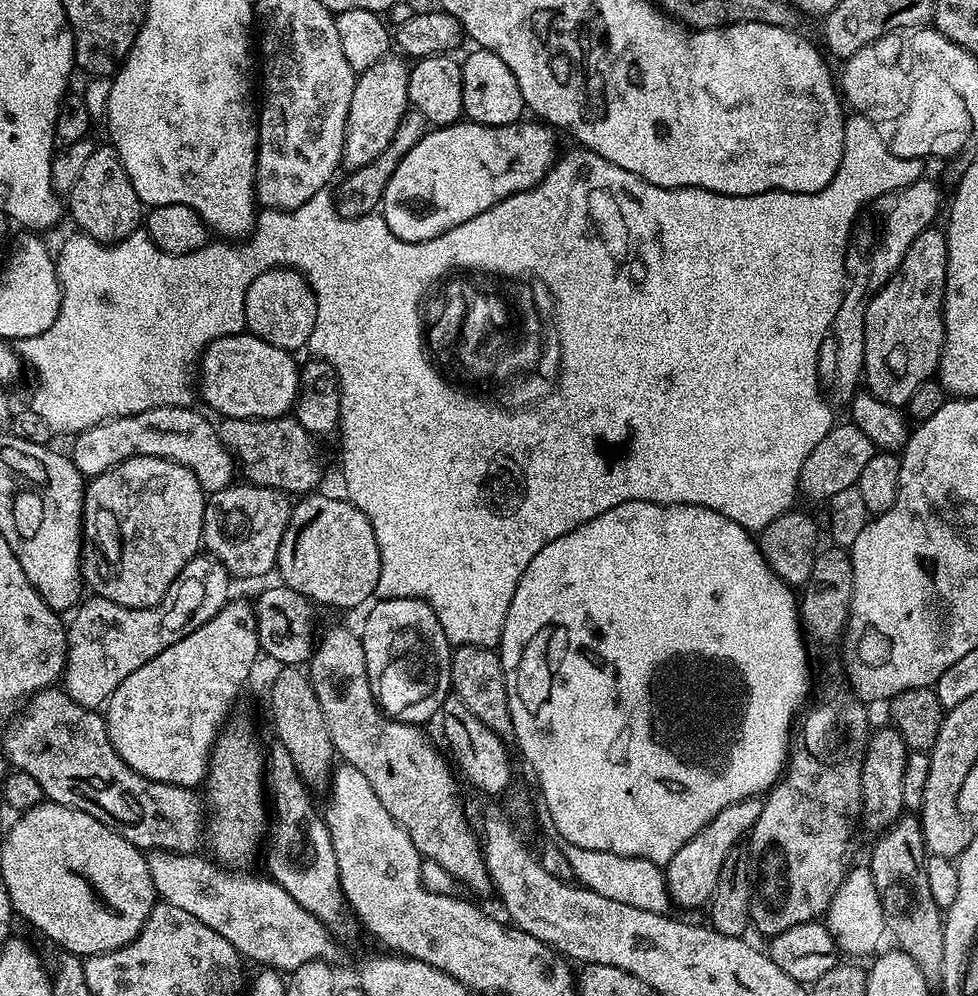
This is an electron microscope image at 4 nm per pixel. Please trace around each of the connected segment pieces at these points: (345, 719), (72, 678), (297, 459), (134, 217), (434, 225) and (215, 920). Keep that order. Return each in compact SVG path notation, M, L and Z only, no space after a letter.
M328 628L324 637L315 641L312 659L307 661L306 671L314 686L314 694L318 698L318 706L322 706L322 714L326 718L326 726L330 730L330 738L335 755L343 763L352 764L370 782L374 794L378 794L378 802L386 806L390 818L394 818L410 834L410 842L420 851L424 860L433 860L451 874L457 882L464 884L472 892L484 896L493 891L492 879L484 861L484 849L481 837L472 829L468 816L464 813L464 804L460 801L460 788L456 785L456 776L452 773L453 765L444 761L444 756L428 741L423 727L412 722L395 720L378 707L370 690L370 682L366 674L366 658L359 635L348 628Z
M197 554L193 560L186 562L186 566L178 574L176 582L168 587L166 594L154 606L127 608L118 606L118 602L110 602L97 595L93 595L92 600L85 599L75 609L76 617L73 618L72 624L70 620L66 628L68 657L64 663L62 687L68 693L68 697L84 708L99 709L112 695L112 691L122 682L122 678L134 674L134 670L138 670L138 666L146 666L146 662L150 662L150 658L162 654L162 650L166 650L166 646L174 646L174 642L186 638L186 634L198 630L198 626L202 626L210 620L229 599L228 579L230 579L229 570L226 566L222 566L222 562L218 562L213 556L207 554Z
M291 415L278 416L273 420L224 418L219 421L218 431L220 441L228 447L239 467L248 471L247 479L251 483L262 488L278 488L285 494L308 494L320 480L317 441Z
M111 143L96 146L86 160L78 180L66 196L66 208L72 220L86 236L95 236L101 242L125 240L142 224L142 205L132 180L122 166L120 156Z
M532 118L497 128L471 122L433 127L405 154L402 162L398 162L398 170L394 170L386 186L382 201L386 226L390 226L392 233L406 242L422 242L454 226L462 226L462 222L470 222L470 218L490 210L490 206L507 196L516 192L527 193L545 174L553 171L557 163L555 135L557 133L549 125Z
M164 848L147 853L150 878L163 903L178 906L178 910L194 914L198 922L206 922L245 961L253 960L256 966L269 966L290 974L311 960L335 961L337 937L317 916L302 910L275 880L264 874L255 876L252 870L221 866L215 859L200 855L167 852Z

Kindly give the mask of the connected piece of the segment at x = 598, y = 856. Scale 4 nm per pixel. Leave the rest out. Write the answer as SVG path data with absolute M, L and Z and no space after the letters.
M563 845L566 862L570 862L573 877L583 887L602 894L614 902L626 902L626 906L638 906L638 910L667 913L670 908L668 887L664 881L664 868L648 861L645 856L623 856L602 850L582 850L582 846Z

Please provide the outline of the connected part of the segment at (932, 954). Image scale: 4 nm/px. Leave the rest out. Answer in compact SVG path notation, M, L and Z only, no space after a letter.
M901 814L892 824L879 833L872 857L866 866L874 878L874 890L882 902L885 929L896 939L895 947L916 960L925 974L936 974L942 958L944 918L942 910L930 894L924 833L915 815Z

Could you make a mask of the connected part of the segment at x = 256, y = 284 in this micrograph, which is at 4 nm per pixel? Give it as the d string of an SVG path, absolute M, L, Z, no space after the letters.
M283 266L270 268L250 282L244 295L242 319L251 335L262 338L270 346L303 349L314 330L316 296L301 272Z

